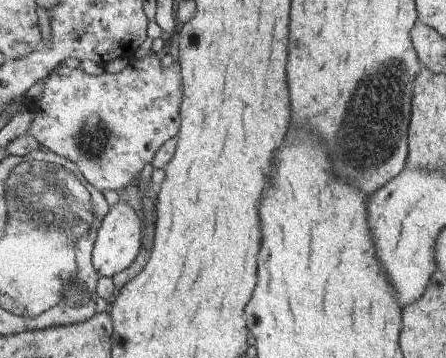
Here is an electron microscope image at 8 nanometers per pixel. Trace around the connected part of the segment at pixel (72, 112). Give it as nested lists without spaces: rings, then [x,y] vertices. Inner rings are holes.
[[[155,53],[116,74],[92,76],[80,67],[59,66],[45,79],[39,111],[27,133],[73,161],[95,189],[117,192],[151,163],[167,139],[178,135],[183,91],[180,63],[164,68]]]

